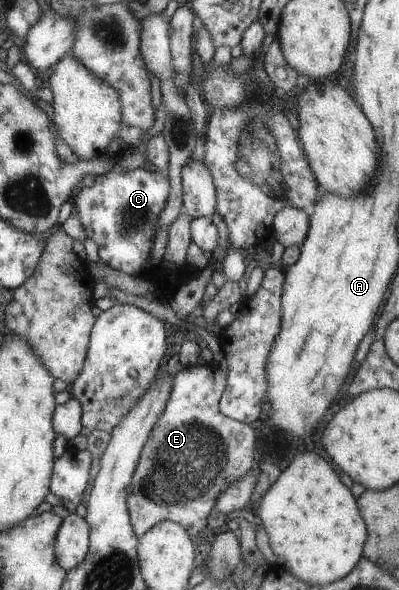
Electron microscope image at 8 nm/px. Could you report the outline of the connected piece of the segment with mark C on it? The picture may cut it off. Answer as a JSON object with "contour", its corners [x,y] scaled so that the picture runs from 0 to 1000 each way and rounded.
{"contour":[[[401,229],[378,232],[363,244],[361,258],[366,273],[398,290],[361,288],[358,283],[333,288],[278,285],[263,295],[238,297],[231,315],[203,314],[185,336],[190,364],[216,400],[243,414],[251,441],[298,461],[333,468],[343,468],[358,454],[376,454],[368,437],[393,390],[398,361],[426,322],[419,292],[424,256],[411,236]]]}

